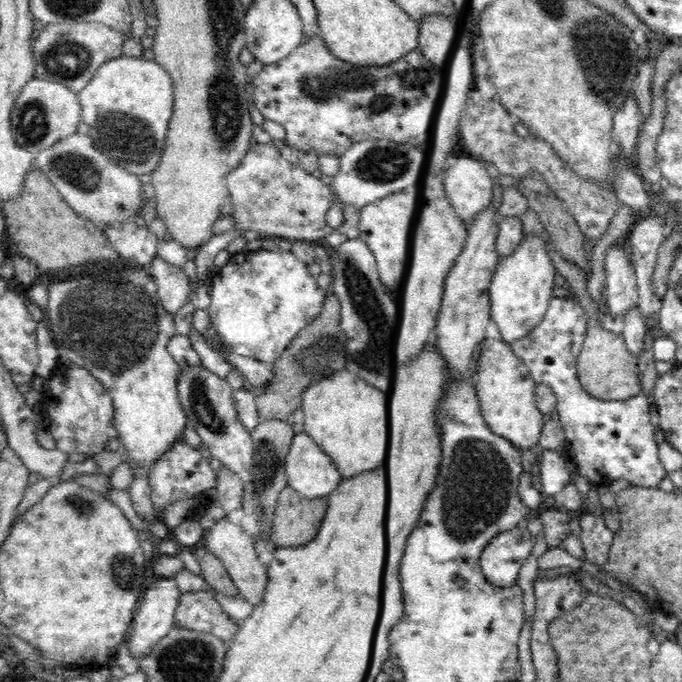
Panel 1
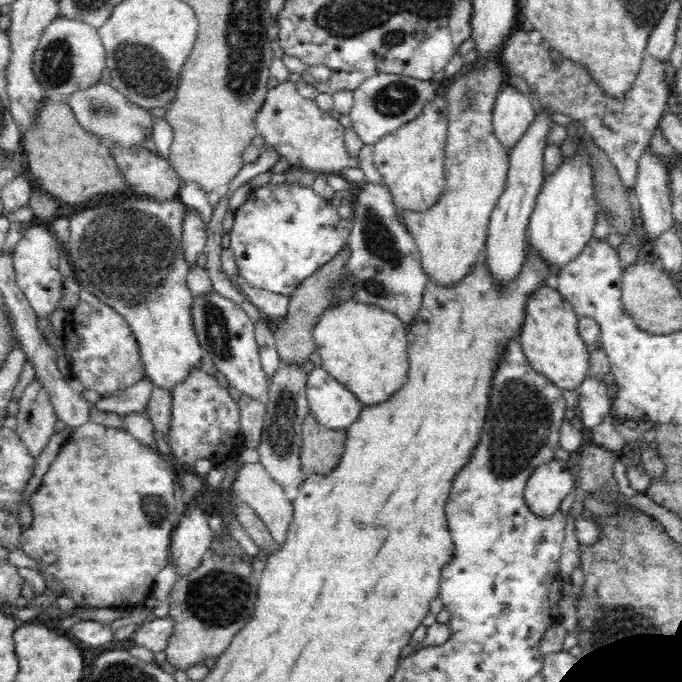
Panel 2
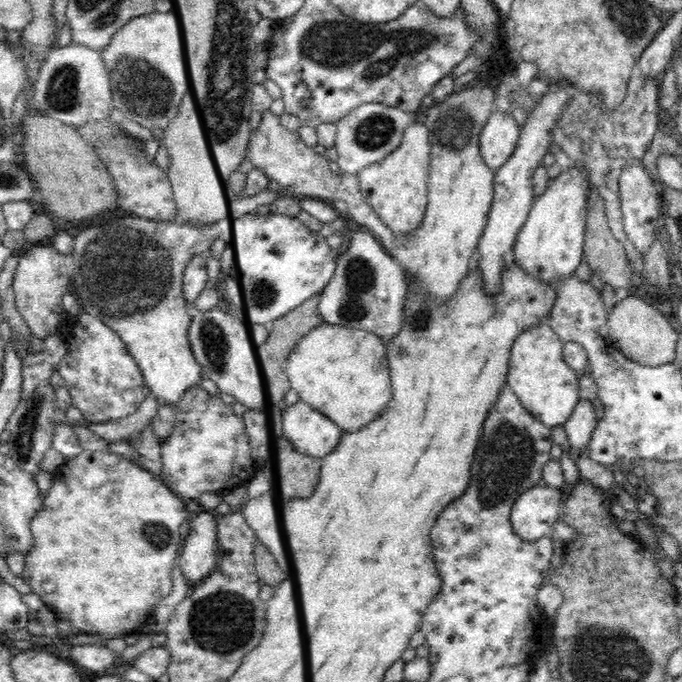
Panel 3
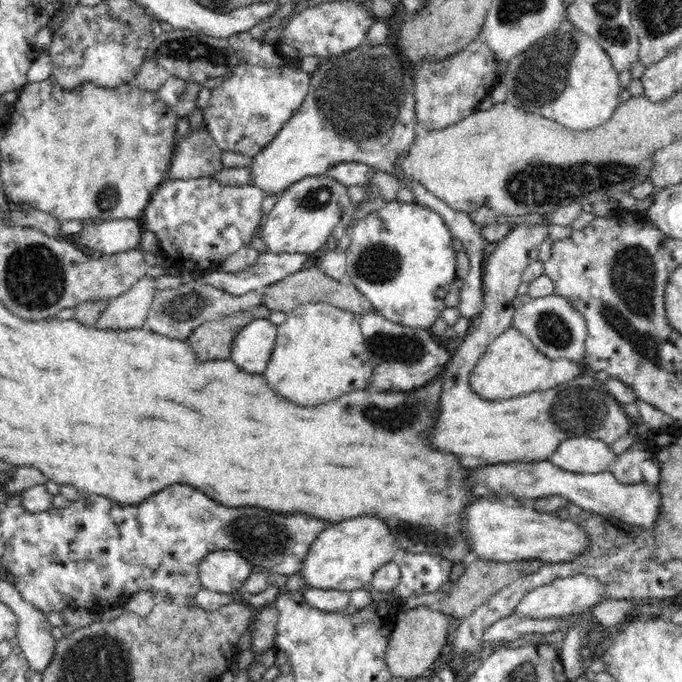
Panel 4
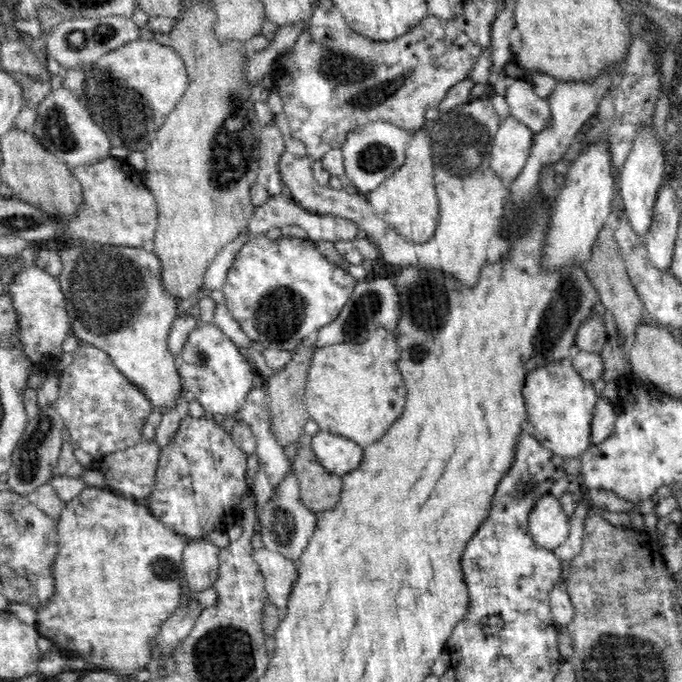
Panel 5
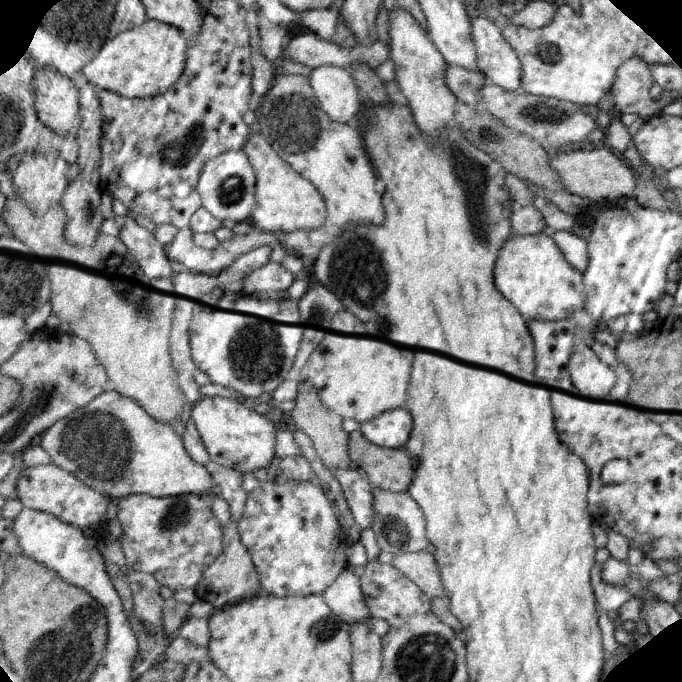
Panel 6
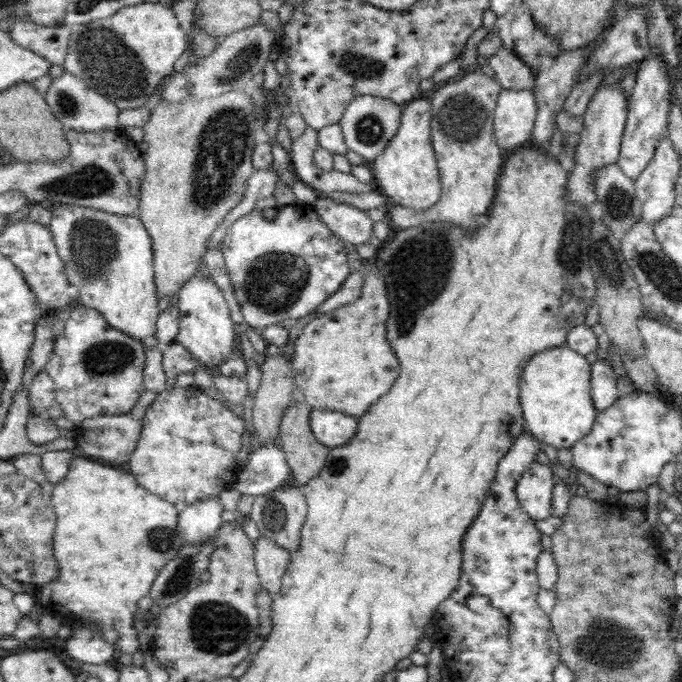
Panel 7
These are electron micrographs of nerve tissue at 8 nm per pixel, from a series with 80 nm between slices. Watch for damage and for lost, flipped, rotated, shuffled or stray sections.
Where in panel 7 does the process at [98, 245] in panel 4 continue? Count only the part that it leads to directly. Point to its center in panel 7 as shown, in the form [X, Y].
[199, 522]

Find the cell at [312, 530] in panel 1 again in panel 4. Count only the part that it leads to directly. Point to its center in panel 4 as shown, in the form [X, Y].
[212, 343]

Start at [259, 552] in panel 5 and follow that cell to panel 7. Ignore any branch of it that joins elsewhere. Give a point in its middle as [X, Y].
[273, 563]

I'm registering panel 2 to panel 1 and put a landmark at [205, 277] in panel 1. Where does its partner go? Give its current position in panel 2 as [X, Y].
[226, 214]

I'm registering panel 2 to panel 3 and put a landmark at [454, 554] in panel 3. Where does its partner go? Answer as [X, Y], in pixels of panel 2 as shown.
[471, 523]

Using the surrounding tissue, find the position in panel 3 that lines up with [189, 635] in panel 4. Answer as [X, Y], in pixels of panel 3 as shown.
[588, 556]

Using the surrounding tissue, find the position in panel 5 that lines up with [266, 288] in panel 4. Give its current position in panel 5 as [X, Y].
[281, 430]

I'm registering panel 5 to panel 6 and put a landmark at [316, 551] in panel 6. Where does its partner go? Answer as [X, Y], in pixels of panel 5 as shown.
[208, 503]

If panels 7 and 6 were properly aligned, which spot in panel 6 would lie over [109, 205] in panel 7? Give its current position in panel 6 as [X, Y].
[77, 400]

